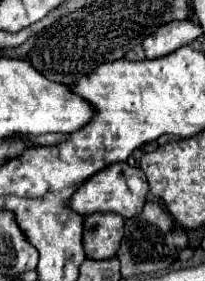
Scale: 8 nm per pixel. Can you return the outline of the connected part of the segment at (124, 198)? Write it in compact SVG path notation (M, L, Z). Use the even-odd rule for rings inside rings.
M126 162L120 164L112 164L106 166L104 170L96 172L92 178L88 178L70 198L70 206L74 212L88 216L94 212L114 212L120 214L122 218L132 218L136 216L144 202L146 202L146 194L148 194L148 182L146 176L142 174L140 168L132 168Z

